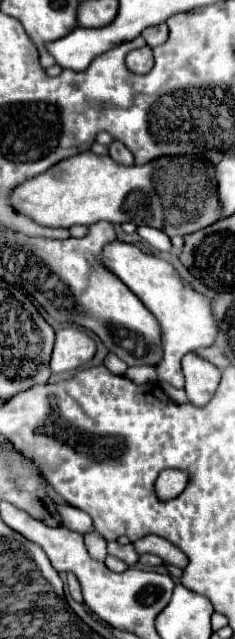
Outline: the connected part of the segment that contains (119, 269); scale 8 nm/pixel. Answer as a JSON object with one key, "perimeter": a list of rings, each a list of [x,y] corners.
{"perimeter":[[[112,242],[102,252],[104,266],[110,268],[140,300],[142,304],[154,314],[162,328],[162,350],[164,358],[156,366],[156,374],[160,382],[168,382],[174,388],[184,388],[184,376],[180,370],[180,360],[186,352],[212,346],[218,334],[216,318],[212,318],[210,298],[196,292],[188,280],[180,278],[176,268],[156,256],[140,252],[134,244],[126,242]]]}

